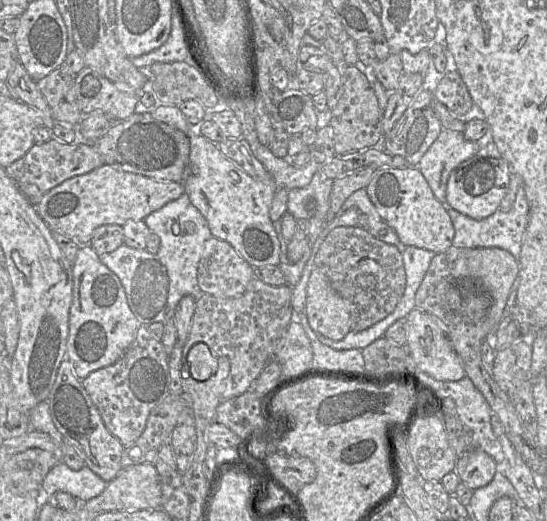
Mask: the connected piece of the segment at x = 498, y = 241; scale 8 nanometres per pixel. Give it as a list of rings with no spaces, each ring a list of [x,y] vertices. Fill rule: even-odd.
[[[523,186],[518,189],[516,200],[510,211],[503,212],[498,209],[492,215],[480,220],[470,218],[448,204],[444,204],[444,206],[455,229],[454,246],[464,248],[500,248],[508,251],[518,261],[523,238],[529,223],[529,205]]]

